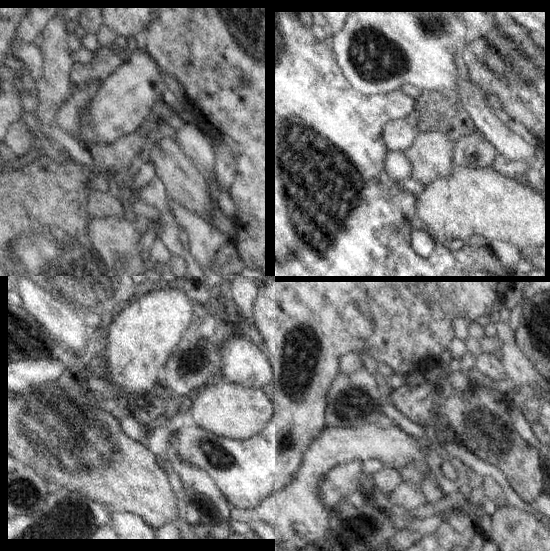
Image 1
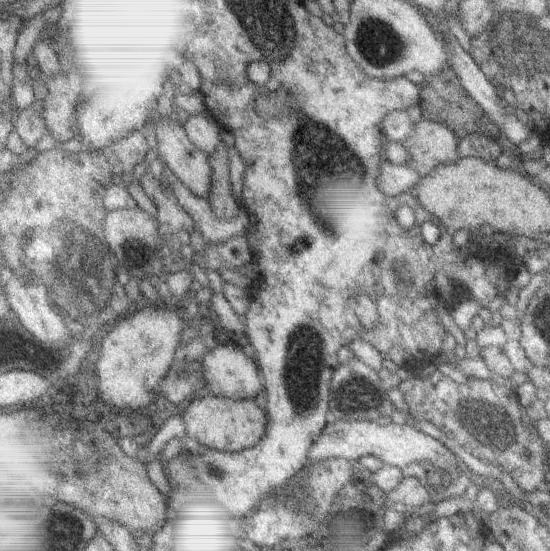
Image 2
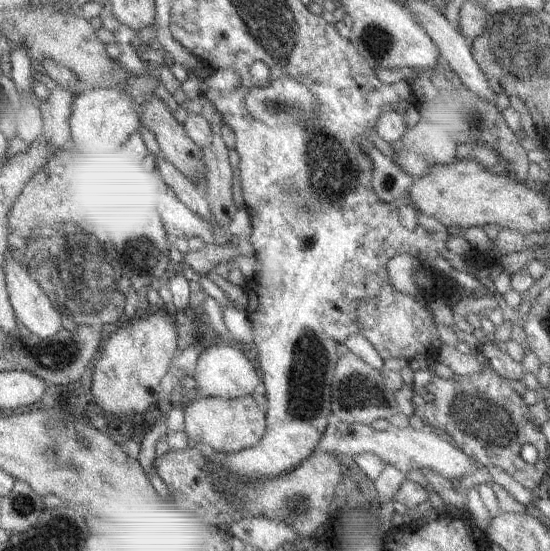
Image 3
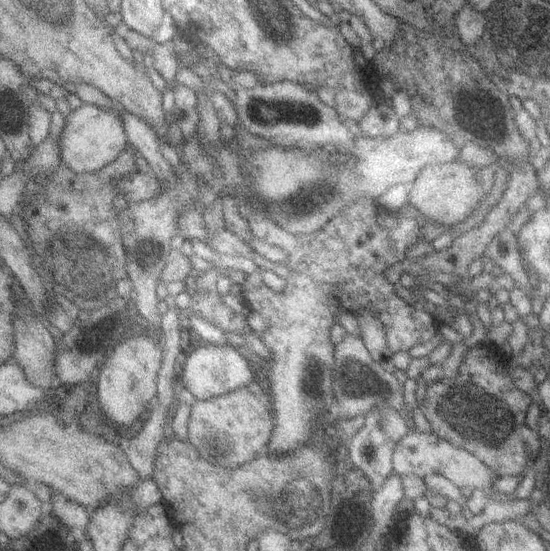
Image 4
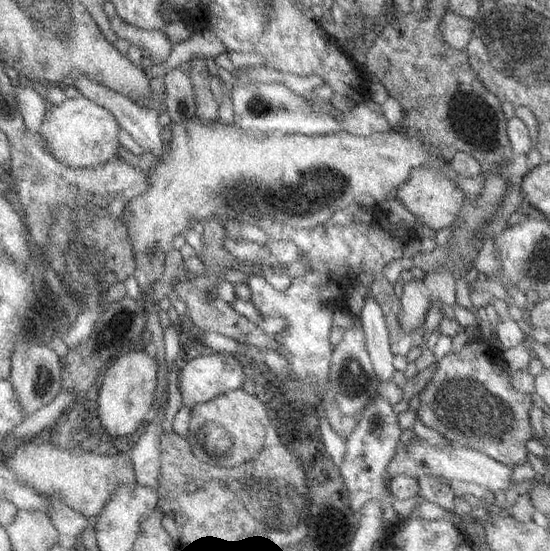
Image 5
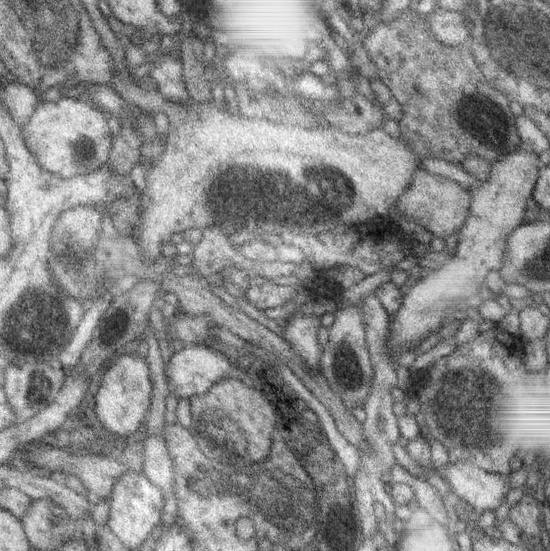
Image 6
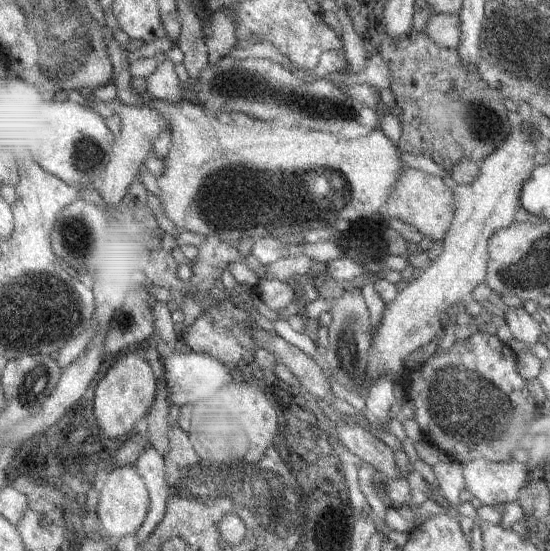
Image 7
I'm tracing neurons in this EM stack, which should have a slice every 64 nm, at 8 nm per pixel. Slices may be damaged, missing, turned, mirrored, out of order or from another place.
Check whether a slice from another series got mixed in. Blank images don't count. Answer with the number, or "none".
none

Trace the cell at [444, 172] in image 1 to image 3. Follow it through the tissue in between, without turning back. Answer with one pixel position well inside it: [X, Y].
[426, 145]

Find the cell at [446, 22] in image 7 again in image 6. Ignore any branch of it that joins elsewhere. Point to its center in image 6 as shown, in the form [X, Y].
[449, 27]

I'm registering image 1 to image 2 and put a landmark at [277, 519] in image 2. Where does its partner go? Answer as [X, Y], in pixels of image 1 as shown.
[276, 525]

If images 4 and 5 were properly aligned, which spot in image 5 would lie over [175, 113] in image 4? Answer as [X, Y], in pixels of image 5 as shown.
[174, 105]

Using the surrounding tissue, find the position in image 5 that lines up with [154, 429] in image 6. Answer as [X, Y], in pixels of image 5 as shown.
[151, 434]

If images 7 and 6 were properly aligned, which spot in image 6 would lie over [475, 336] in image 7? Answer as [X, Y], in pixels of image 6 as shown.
[485, 330]

